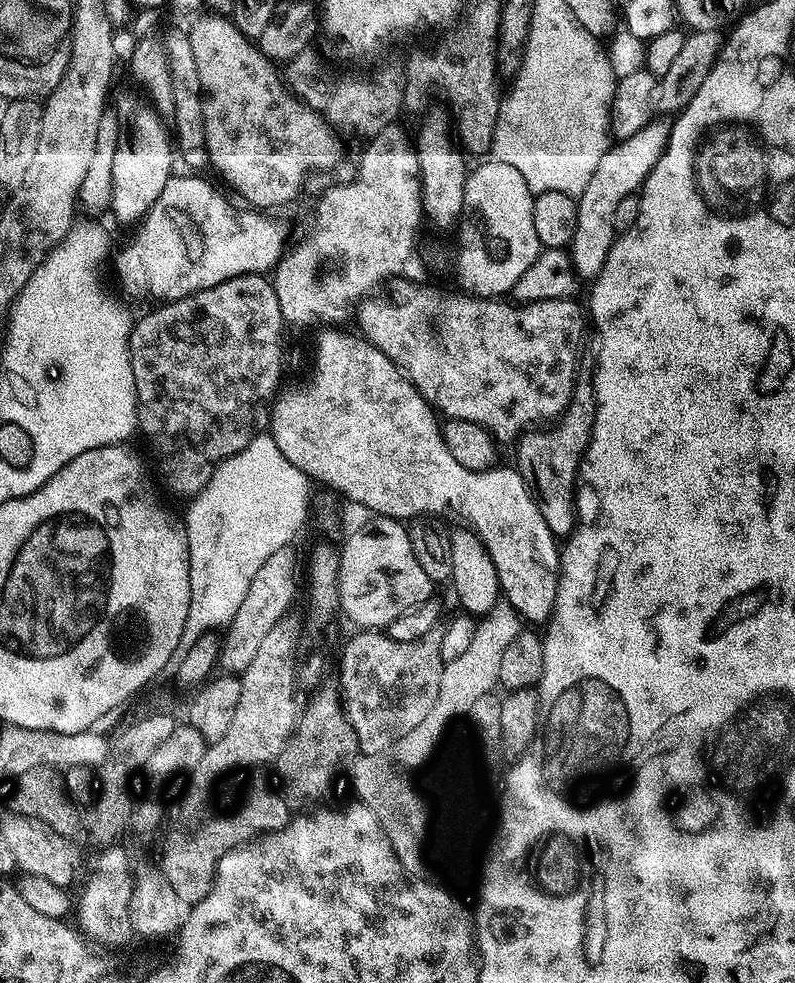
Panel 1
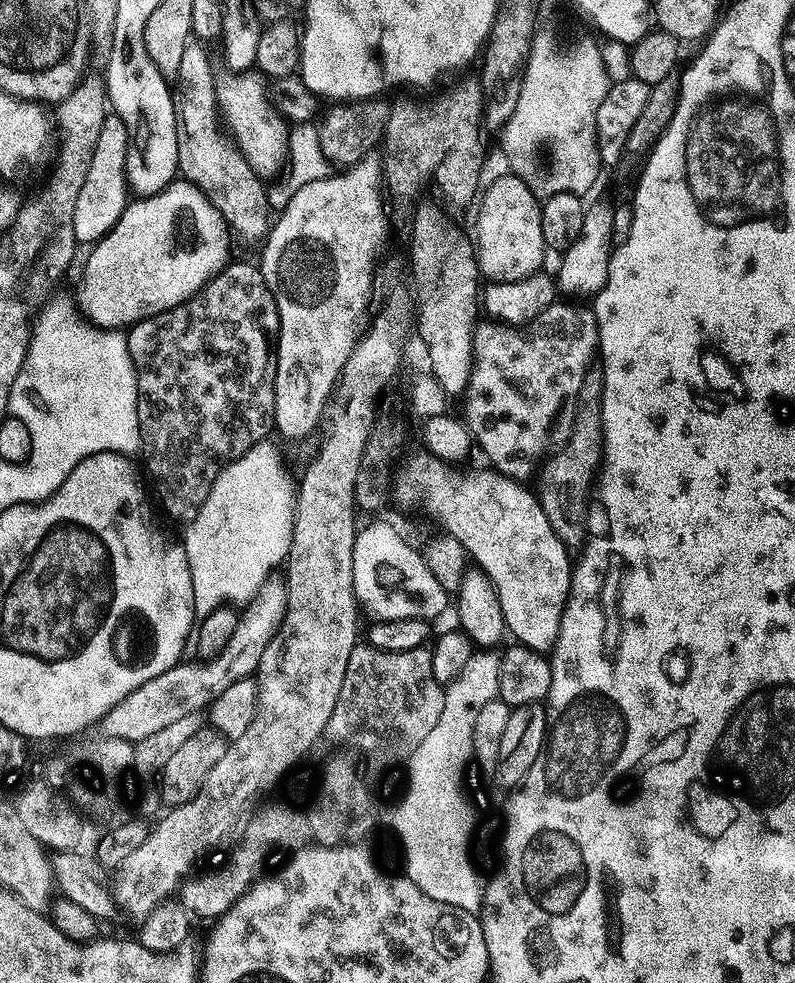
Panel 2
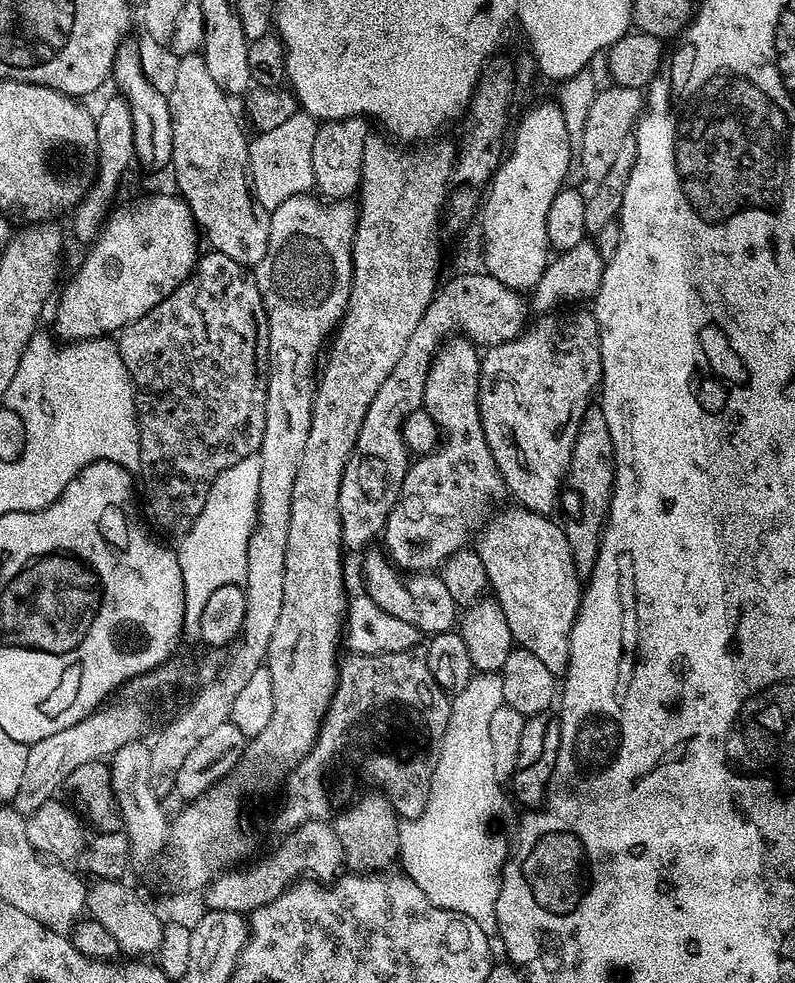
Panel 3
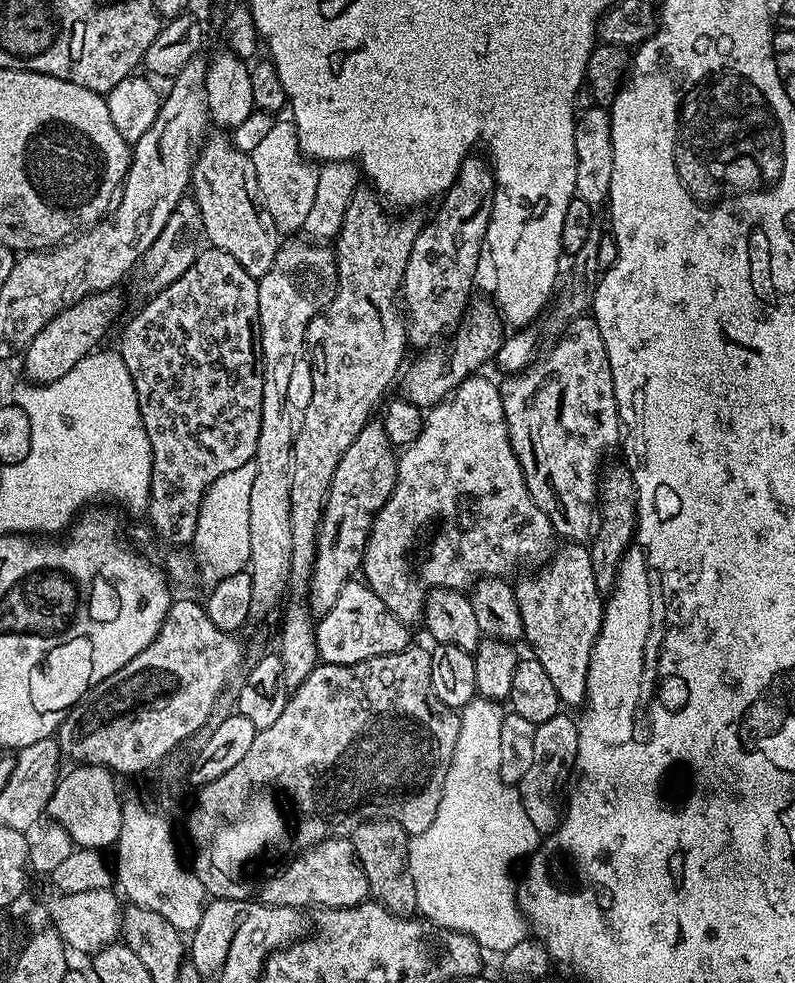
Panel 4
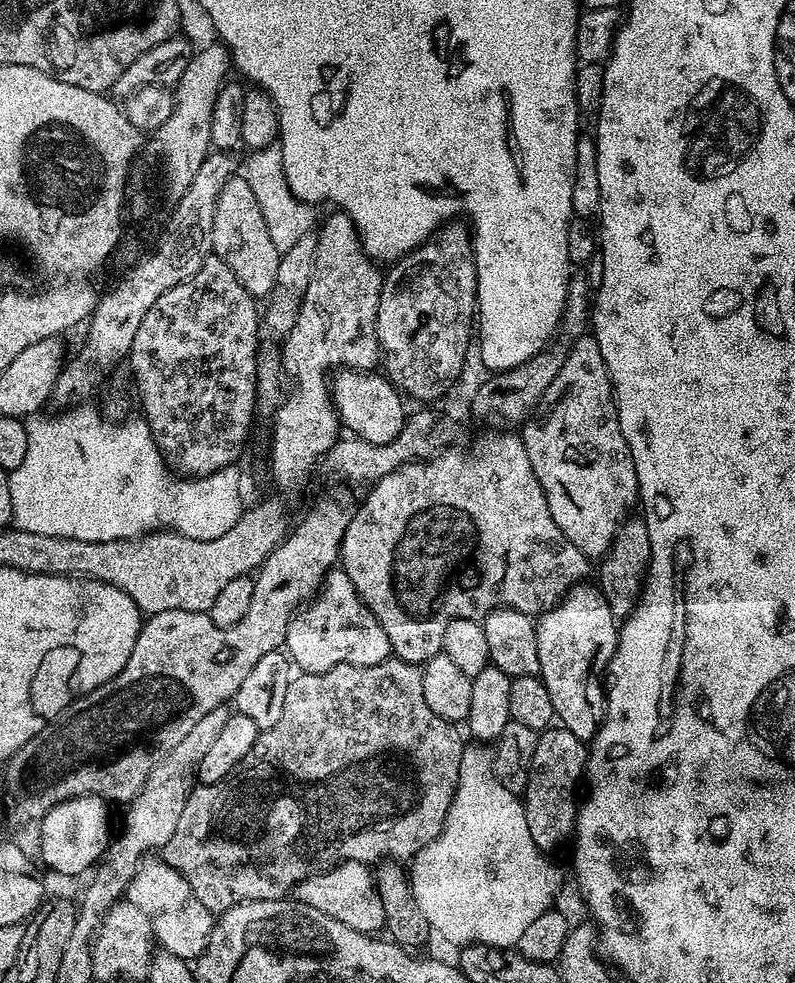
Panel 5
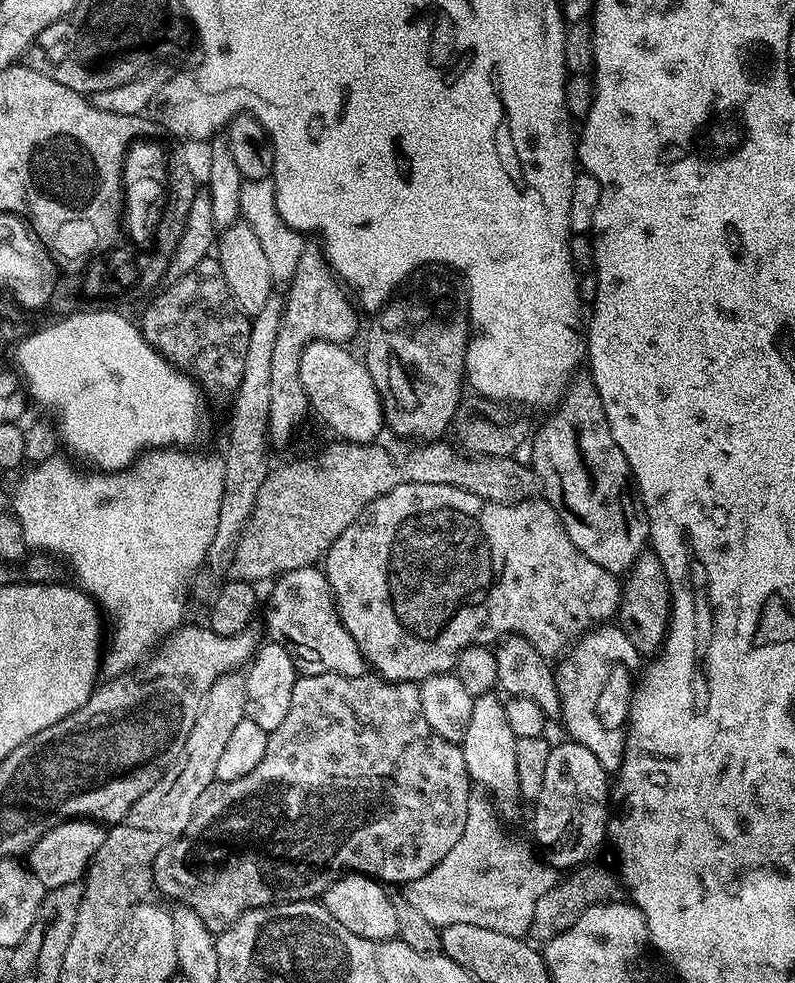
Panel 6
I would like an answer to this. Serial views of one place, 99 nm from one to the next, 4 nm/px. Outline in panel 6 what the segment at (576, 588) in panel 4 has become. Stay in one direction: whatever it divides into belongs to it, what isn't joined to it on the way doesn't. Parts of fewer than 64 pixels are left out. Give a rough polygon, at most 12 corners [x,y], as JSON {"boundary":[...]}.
{"boundary":[[609,622],[554,671],[559,719],[609,774],[640,652]]}

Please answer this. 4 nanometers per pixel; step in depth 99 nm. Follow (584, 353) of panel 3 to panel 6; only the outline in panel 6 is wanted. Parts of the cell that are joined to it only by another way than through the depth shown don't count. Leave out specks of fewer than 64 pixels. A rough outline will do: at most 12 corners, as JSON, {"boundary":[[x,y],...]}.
{"boundary":[[591,375],[530,440],[570,542],[627,574],[649,543]]}

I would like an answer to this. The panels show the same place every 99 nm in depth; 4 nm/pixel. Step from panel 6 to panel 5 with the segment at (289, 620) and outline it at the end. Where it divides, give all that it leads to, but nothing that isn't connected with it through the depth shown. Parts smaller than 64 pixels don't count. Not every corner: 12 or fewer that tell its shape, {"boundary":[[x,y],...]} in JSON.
{"boundary":[[337,566],[293,616],[300,672],[378,666],[390,640]]}

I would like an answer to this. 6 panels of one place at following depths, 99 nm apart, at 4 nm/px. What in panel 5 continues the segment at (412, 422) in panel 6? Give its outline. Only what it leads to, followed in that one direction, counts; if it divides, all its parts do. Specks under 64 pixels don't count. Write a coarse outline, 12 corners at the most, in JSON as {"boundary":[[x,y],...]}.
{"boundary":[[449,222],[391,265],[382,372],[432,402],[474,340],[476,255]]}

